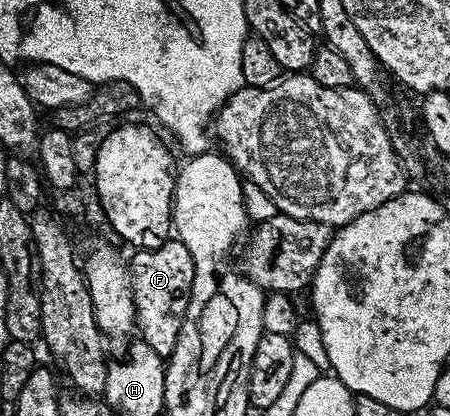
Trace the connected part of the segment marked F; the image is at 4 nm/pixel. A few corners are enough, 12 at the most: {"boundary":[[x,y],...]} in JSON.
{"boundary":[[179,238],[130,260],[138,336],[167,358],[196,263]]}

